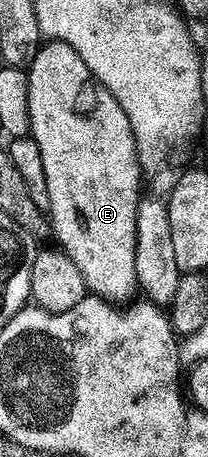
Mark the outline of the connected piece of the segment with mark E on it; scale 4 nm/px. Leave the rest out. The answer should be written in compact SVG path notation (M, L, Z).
M46 40L38 48L27 72L27 103L31 123L29 132L39 147L43 159L43 175L47 175L47 216L56 244L68 255L71 263L79 267L85 288L94 297L102 297L110 303L125 303L132 293L138 292L135 275L135 215L143 193L143 174L137 158L137 144L123 107L115 103L115 95L107 91L91 75L87 63L79 59L75 47L67 47L62 41Z

